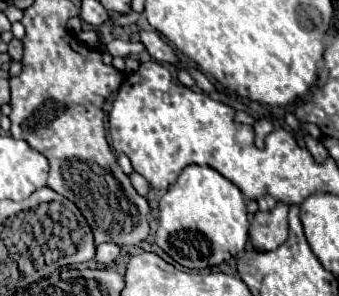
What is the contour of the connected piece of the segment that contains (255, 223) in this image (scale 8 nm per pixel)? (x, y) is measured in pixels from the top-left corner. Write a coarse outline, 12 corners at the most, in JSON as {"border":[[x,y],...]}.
{"border":[[285,203],[255,213],[249,237],[255,249],[273,251],[289,235]]}

